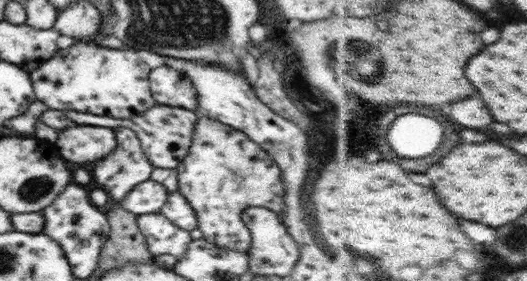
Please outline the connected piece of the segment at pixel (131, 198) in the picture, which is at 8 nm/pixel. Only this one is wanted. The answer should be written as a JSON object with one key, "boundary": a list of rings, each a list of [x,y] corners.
{"boundary":[[[148,179],[136,185],[130,194],[120,201],[119,207],[135,215],[160,213],[168,195],[169,190],[163,184]]]}

